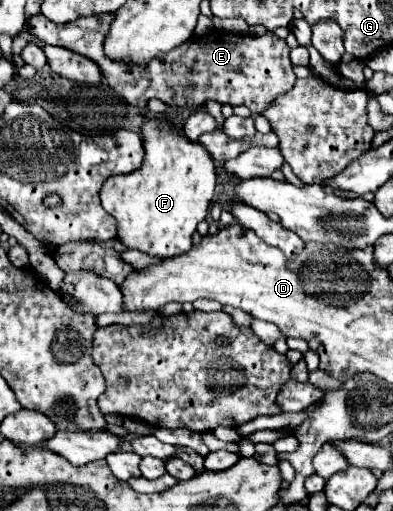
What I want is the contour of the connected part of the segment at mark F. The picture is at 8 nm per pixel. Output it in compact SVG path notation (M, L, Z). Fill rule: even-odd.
M163 121L143 123L145 161L129 175L105 181L101 205L117 221L117 237L127 249L143 251L151 257L167 259L169 251L189 249L191 235L207 217L215 193L215 165L207 149L181 137L179 129Z

